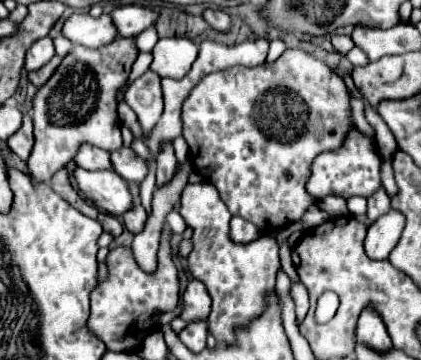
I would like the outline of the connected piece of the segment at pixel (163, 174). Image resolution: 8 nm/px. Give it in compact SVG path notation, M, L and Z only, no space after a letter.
M163 145L161 153L157 153L157 187L167 185L175 175L177 159L173 153L173 145Z

